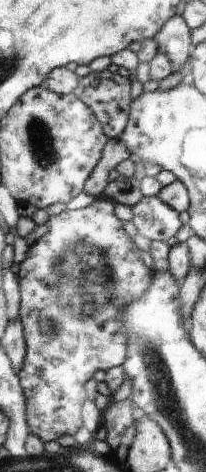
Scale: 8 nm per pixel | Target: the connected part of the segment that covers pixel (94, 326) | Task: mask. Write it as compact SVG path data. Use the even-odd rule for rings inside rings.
M101 196L81 209L66 209L60 214L49 215L46 224L47 232L29 247L17 273L21 290L18 316L26 340L25 358L17 374L27 398L29 432L37 434L43 443L57 441L65 434L75 436L81 428L85 380L89 380L97 368L108 371L126 362L129 338L123 318L131 304L142 298L151 282L150 269L141 262L141 249L125 232L124 222L115 214L115 202L111 199ZM53 272L59 272L59 288L51 288L51 282L55 280ZM44 321L51 324L51 332L45 332L41 326Z

